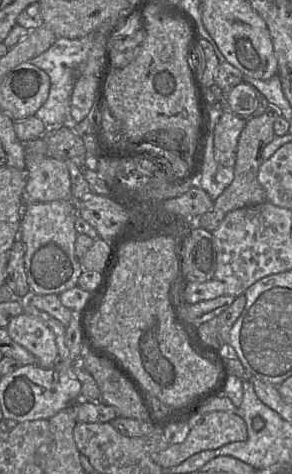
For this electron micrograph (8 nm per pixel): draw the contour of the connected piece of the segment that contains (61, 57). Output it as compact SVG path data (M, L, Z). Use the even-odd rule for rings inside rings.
M97 30L77 39L57 37L48 50L29 61L46 72L50 78L48 98L34 115L39 118L48 129L59 128L61 126L73 129L77 124L71 115L71 94L75 82L77 78L79 78L78 67L87 59L88 53L94 44L96 32Z

